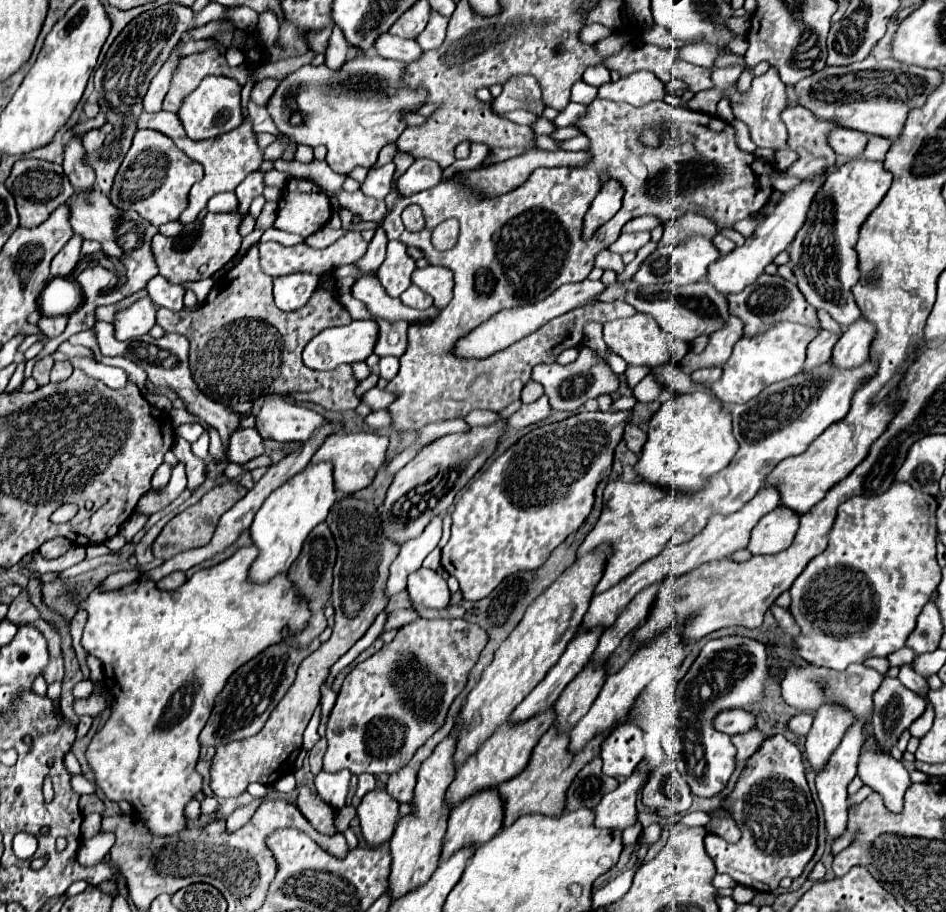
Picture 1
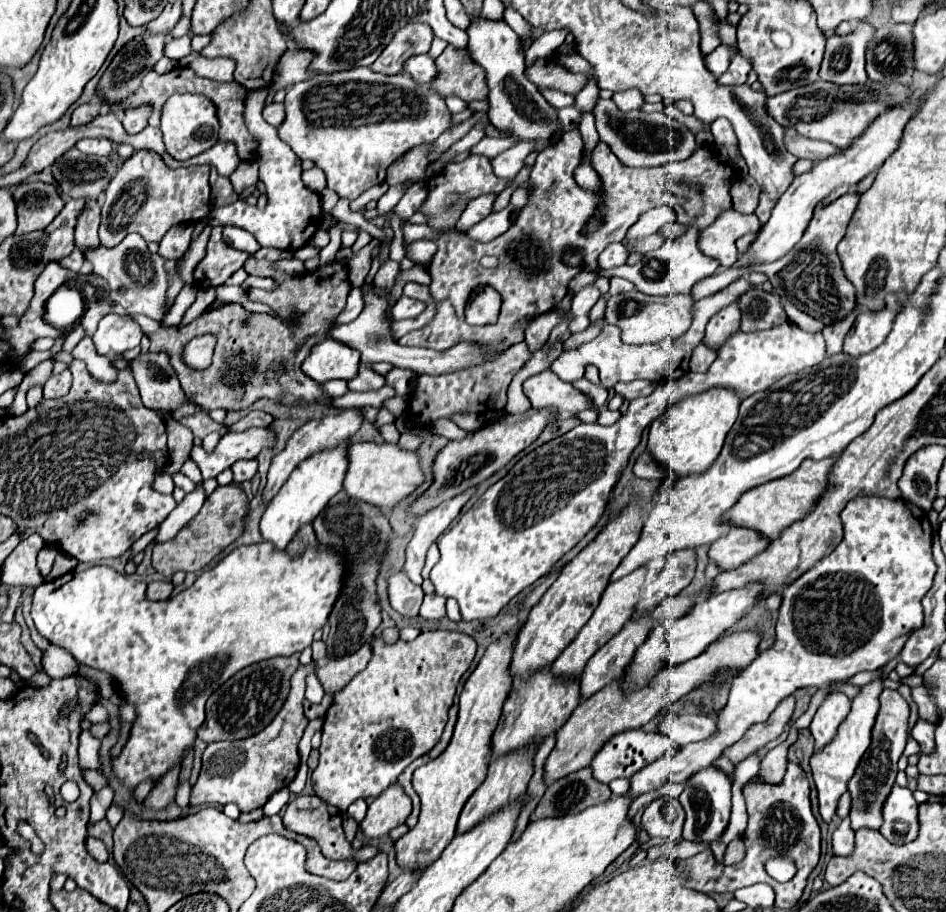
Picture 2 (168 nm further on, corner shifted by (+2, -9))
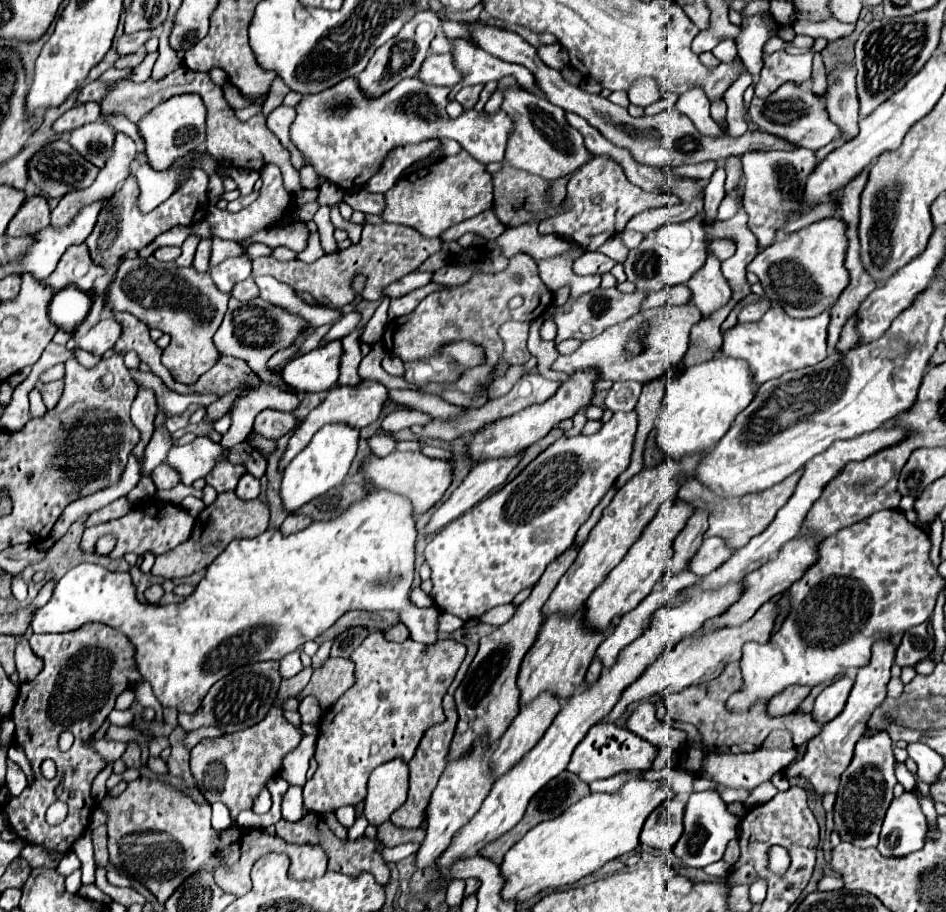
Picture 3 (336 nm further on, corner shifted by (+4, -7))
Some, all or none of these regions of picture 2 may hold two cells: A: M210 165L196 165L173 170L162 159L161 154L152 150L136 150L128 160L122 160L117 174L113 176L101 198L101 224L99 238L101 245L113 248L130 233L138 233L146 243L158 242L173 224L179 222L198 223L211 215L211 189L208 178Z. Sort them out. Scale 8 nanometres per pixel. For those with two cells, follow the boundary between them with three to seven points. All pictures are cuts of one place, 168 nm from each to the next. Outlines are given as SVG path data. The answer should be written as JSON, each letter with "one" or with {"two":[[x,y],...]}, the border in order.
{"A":"one"}

